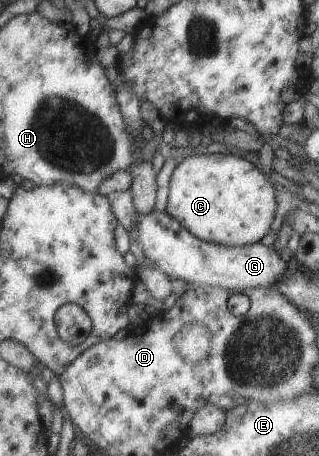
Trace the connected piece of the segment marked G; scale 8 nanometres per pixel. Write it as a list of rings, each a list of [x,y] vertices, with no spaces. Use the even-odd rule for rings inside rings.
[[[151,211],[141,216],[142,219],[139,221],[138,230],[133,232],[132,235],[140,242],[144,256],[153,260],[157,268],[161,269],[169,278],[181,279],[190,288],[198,285],[213,285],[214,287],[223,287],[224,289],[242,292],[257,287],[273,287],[289,266],[289,263],[286,263],[281,258],[280,252],[273,245],[266,246],[261,241],[252,245],[237,245],[236,247],[208,243],[194,237],[184,226],[181,226],[178,220],[175,220],[167,212]]]

